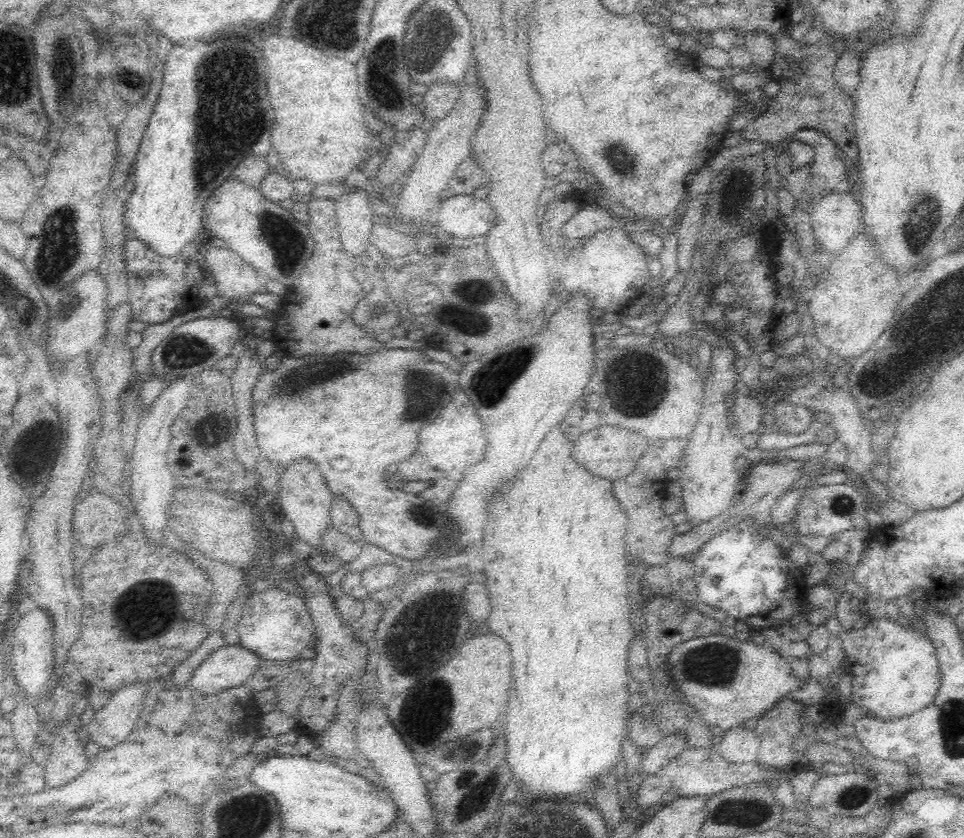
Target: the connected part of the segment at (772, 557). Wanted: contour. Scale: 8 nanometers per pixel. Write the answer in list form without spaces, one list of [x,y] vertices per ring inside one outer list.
[[[742,518],[736,526],[728,528],[728,532],[720,532],[710,538],[710,542],[703,544],[691,557],[698,598],[704,604],[722,610],[736,622],[743,622],[751,630],[758,631],[765,628],[776,629],[787,621],[795,622],[803,615],[807,603],[807,586],[804,584],[801,567],[790,559],[788,550],[762,534],[761,528],[753,518]]]

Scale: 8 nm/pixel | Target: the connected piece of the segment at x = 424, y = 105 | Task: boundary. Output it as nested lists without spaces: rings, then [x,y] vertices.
[[[434,83],[419,101],[427,123],[443,119],[462,96],[462,84]]]

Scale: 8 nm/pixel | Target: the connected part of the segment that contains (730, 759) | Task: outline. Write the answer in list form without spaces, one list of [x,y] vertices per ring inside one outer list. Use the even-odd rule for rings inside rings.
[[[731,727],[721,733],[722,741],[717,741],[716,749],[729,764],[757,762],[761,742],[754,731]]]

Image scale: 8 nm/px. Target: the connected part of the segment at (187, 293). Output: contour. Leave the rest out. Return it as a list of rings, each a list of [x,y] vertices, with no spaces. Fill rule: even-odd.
[[[128,238],[123,245],[129,295],[127,302],[132,307],[132,320],[158,324],[170,320],[178,308],[194,310],[202,304],[198,289],[204,285],[202,270],[195,261],[186,262],[181,255],[160,257],[140,240]]]

